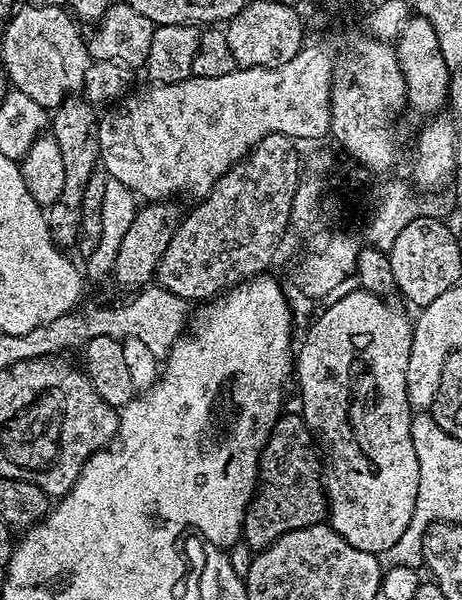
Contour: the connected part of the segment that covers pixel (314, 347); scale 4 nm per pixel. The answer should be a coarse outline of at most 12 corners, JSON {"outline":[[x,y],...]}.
{"outline":[[361,289],[296,351],[328,523],[381,556],[420,489],[411,316]]}

